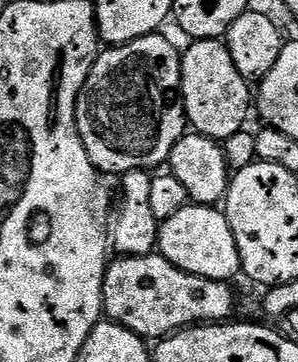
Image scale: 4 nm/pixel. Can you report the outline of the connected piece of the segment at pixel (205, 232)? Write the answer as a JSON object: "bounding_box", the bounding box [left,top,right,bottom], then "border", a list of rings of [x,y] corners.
{"bounding_box":[157,205,241,281],"border":[[[186,205],[175,213],[175,217],[160,224],[157,235],[159,254],[171,265],[183,269],[192,275],[233,281],[241,275],[239,245],[235,245],[235,233],[227,221],[224,210],[213,205]]]}

